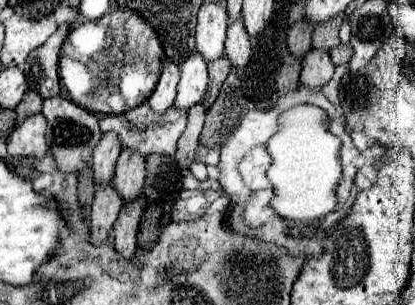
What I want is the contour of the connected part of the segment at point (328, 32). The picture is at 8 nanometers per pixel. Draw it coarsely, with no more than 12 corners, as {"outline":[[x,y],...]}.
{"outline":[[342,19],[316,25],[314,49],[334,49],[340,45],[338,31]]}

